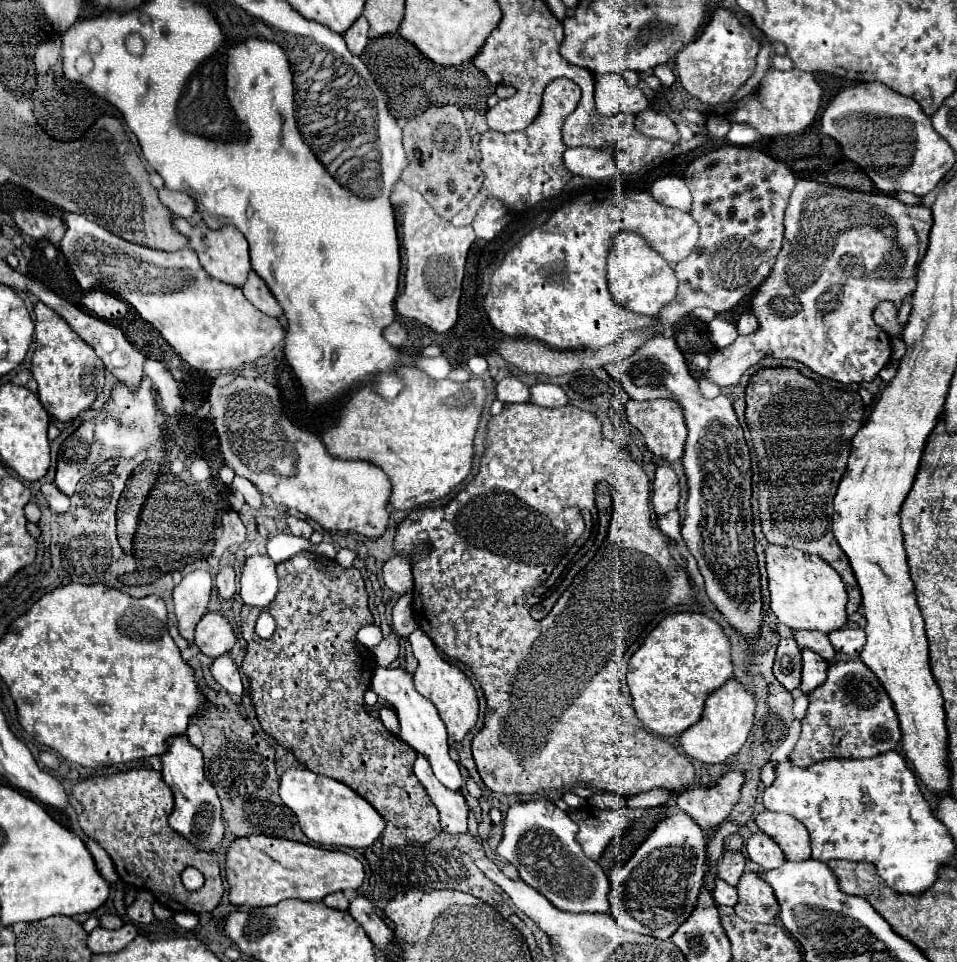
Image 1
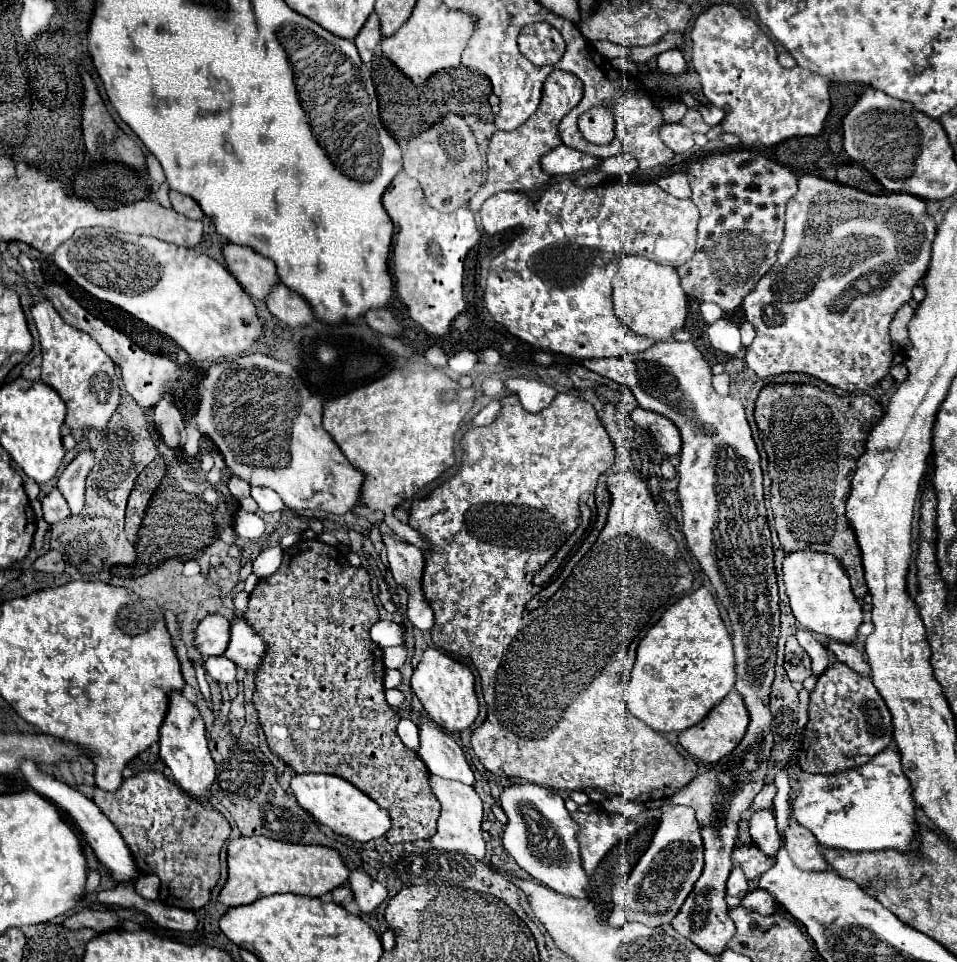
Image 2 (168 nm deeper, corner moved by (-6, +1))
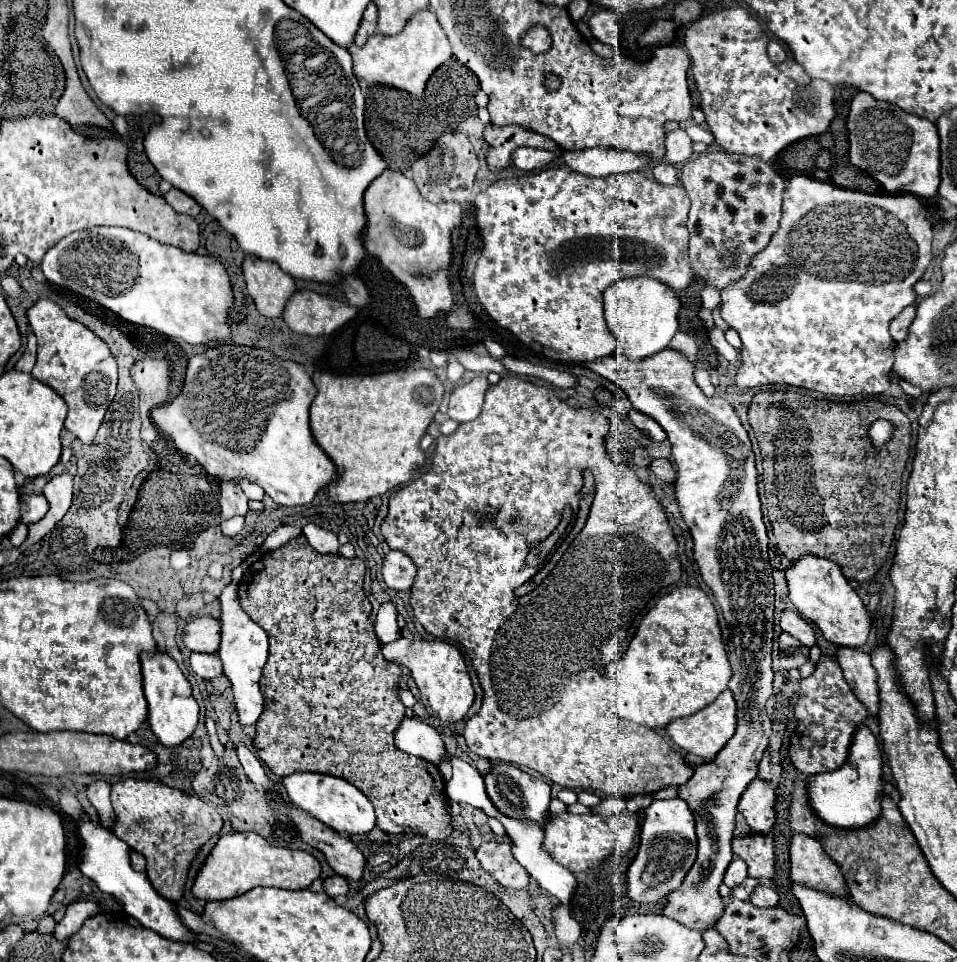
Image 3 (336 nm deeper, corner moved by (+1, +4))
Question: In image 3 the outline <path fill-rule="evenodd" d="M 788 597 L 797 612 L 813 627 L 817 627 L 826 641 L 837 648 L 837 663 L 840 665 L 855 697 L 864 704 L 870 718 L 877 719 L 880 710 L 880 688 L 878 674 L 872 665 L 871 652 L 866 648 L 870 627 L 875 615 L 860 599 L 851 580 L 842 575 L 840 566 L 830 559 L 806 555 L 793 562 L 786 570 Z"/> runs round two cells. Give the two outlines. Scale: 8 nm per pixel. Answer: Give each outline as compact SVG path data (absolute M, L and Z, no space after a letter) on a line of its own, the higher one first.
M806 555L793 562L786 570L788 597L797 612L813 627L817 627L826 641L837 647L866 647L870 627L875 615L860 599L857 588L851 580L842 575L840 566L830 559Z
M838 647L837 663L855 697L864 704L868 716L877 719L880 710L880 688L870 650L866 647Z

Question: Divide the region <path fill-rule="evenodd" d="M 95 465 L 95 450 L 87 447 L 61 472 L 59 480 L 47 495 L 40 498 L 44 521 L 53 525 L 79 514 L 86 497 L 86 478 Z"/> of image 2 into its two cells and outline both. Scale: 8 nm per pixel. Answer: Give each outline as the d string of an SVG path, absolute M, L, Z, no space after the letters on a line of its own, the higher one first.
M87 447L61 472L56 482L60 494L65 498L72 515L79 514L86 497L86 478L95 465L95 450Z
M56 487L47 495L41 496L40 503L43 510L44 521L50 525L61 523L61 521L72 516L65 498L63 498Z

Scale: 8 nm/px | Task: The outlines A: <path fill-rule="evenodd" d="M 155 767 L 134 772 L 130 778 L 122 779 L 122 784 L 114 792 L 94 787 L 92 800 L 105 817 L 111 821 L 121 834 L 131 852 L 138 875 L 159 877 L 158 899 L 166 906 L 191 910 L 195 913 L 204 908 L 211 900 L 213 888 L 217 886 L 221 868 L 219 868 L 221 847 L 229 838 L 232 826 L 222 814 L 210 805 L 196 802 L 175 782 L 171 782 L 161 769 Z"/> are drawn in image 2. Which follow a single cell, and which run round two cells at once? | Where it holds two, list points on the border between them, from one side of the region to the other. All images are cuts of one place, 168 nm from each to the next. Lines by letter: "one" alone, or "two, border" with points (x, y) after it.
A: one

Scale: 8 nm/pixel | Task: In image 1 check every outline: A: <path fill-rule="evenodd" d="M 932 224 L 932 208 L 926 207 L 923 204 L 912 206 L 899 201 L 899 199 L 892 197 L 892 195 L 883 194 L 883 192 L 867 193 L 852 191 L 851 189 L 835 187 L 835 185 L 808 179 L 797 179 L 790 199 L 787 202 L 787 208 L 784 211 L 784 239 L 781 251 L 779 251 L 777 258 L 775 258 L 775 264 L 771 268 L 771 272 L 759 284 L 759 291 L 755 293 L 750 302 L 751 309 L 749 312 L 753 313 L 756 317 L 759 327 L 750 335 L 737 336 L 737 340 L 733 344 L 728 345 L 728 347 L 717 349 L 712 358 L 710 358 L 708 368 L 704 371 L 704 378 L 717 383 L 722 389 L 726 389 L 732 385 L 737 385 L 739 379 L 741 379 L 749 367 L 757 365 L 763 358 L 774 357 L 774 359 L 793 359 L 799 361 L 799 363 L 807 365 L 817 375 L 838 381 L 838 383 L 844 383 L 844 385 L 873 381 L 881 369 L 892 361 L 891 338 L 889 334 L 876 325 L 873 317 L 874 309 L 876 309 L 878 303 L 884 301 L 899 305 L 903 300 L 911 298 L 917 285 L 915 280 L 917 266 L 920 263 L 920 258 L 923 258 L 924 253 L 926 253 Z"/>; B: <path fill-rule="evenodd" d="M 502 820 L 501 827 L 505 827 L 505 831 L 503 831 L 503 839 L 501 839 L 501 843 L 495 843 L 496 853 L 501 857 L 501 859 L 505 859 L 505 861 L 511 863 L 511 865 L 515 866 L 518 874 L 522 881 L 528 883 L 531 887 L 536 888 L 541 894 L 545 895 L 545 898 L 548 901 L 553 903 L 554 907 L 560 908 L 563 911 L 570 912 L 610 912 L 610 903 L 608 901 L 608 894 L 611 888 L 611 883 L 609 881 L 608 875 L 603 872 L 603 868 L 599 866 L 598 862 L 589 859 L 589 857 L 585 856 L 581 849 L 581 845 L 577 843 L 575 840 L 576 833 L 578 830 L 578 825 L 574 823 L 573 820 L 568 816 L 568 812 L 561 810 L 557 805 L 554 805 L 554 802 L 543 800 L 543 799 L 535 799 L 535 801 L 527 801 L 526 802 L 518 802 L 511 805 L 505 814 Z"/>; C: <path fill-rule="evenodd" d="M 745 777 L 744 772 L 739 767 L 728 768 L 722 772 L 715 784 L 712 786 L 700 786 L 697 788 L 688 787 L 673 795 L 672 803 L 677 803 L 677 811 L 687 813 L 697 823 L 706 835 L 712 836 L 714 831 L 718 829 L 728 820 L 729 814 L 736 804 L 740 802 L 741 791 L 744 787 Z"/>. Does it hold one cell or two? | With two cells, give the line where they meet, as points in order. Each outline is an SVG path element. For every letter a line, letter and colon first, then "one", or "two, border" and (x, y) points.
A: one
B: one
C: one

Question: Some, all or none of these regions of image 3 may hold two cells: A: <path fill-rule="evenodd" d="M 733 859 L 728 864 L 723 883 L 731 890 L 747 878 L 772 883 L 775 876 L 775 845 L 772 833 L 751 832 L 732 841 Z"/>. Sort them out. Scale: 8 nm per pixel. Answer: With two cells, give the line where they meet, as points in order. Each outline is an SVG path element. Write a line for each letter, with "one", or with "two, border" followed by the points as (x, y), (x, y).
A: two, border (733, 856), (739, 856), (747, 865), (749, 877)

